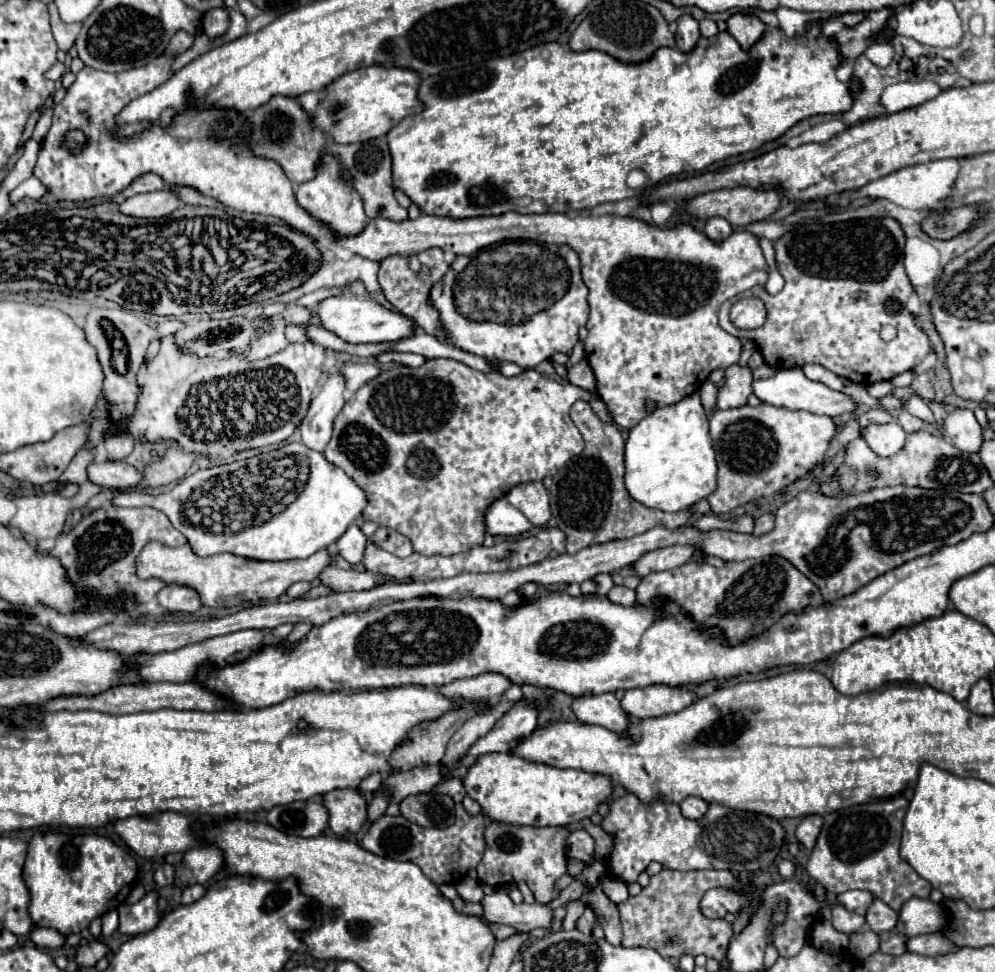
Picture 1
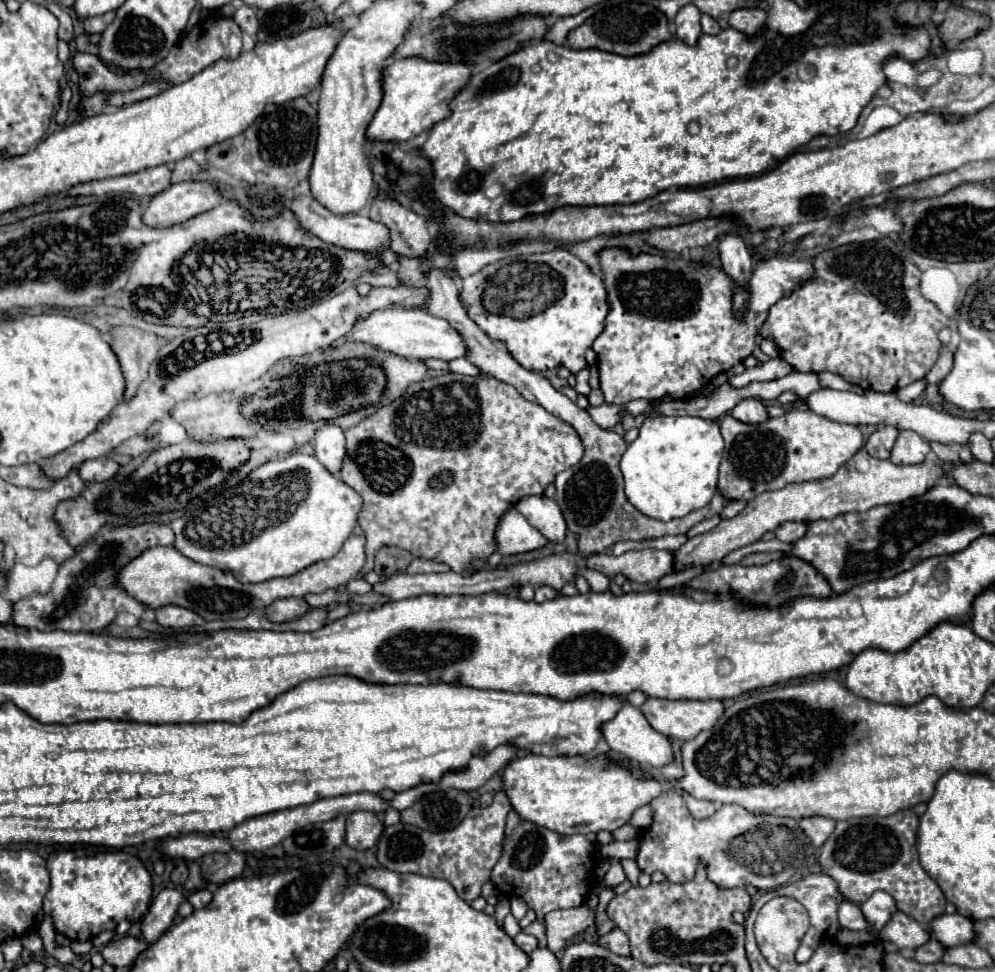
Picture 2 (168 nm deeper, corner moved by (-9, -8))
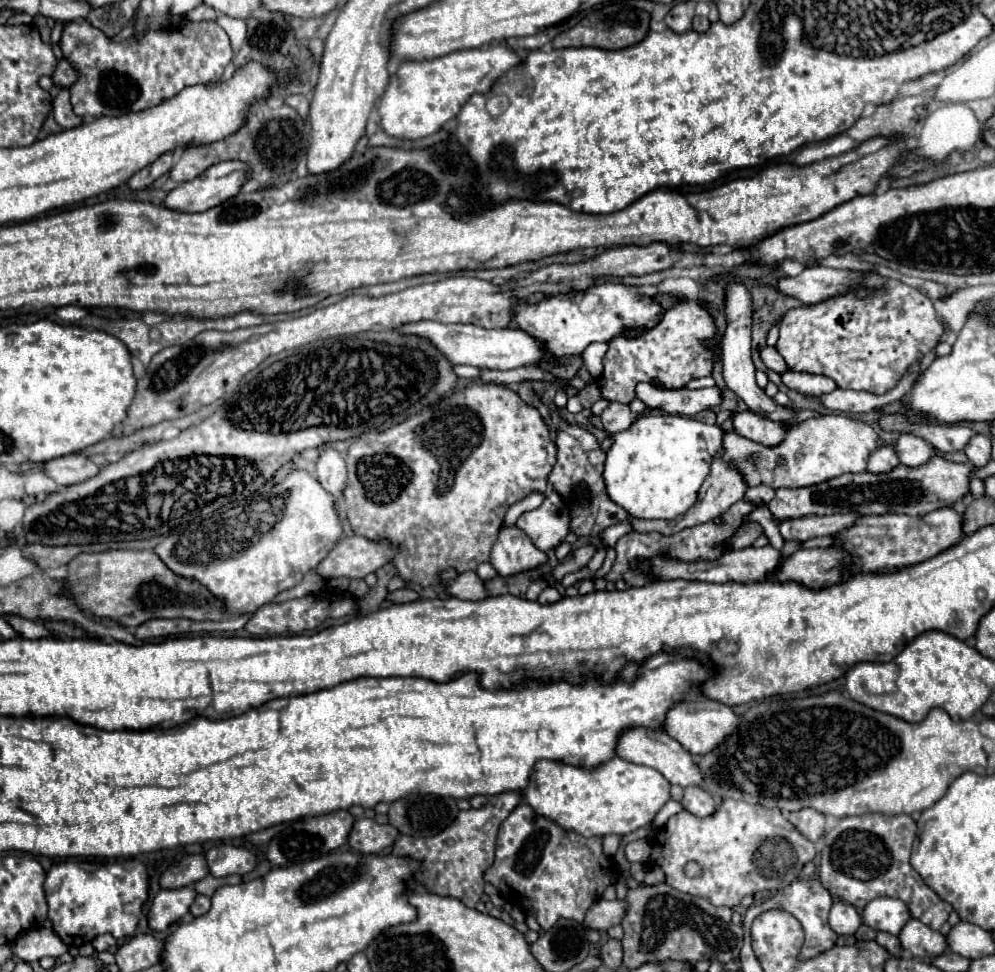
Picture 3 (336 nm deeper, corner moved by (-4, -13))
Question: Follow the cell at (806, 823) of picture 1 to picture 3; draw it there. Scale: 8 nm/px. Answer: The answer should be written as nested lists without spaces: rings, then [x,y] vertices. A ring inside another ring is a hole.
[[[799,809],[787,815],[787,819],[811,841],[817,841],[825,833],[825,815],[815,809]]]

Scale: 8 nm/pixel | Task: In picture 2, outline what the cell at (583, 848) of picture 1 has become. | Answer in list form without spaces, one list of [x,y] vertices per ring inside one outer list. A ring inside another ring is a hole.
[[[628,840],[628,842],[610,842],[610,844],[600,844],[598,846],[600,856],[604,858],[614,858],[614,860],[622,860],[622,858],[636,858],[638,852],[638,840]]]

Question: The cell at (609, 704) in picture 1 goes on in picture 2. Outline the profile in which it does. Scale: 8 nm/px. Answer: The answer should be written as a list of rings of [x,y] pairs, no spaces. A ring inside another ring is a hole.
[[[628,702],[618,710],[618,714],[612,720],[604,722],[604,726],[600,726],[600,728],[602,728],[602,736],[608,742],[610,750],[624,758],[630,758],[630,760],[636,760],[638,764],[648,764],[654,768],[666,766],[674,760],[674,750],[672,750],[668,738],[664,734],[652,730],[652,726],[646,722],[642,712],[634,706],[630,706]]]

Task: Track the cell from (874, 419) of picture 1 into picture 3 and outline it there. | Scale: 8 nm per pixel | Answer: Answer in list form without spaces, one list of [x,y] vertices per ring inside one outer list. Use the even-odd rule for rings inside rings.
[[[883,445],[881,449],[873,451],[871,457],[869,457],[869,465],[867,465],[867,471],[879,475],[879,473],[887,473],[891,469],[895,469],[899,465],[899,459],[895,455],[895,451],[887,445]]]

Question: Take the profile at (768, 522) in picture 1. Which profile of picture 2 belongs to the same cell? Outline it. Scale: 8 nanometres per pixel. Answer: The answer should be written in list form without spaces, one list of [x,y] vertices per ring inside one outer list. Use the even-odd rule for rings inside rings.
[[[784,522],[774,530],[776,538],[782,542],[788,542],[788,544],[802,538],[804,532],[806,532],[806,522]]]

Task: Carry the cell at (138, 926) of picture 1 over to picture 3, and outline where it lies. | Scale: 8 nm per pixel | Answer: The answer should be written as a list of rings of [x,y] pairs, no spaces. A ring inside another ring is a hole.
[[[189,887],[181,889],[161,889],[151,903],[151,909],[147,913],[149,929],[151,931],[165,931],[171,923],[179,921],[191,907],[197,891]]]

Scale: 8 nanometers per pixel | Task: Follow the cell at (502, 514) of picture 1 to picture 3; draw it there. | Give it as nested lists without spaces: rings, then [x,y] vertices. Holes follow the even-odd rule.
[[[503,527],[491,551],[491,565],[501,577],[511,577],[547,563],[547,555],[539,551],[531,539],[517,527]]]

